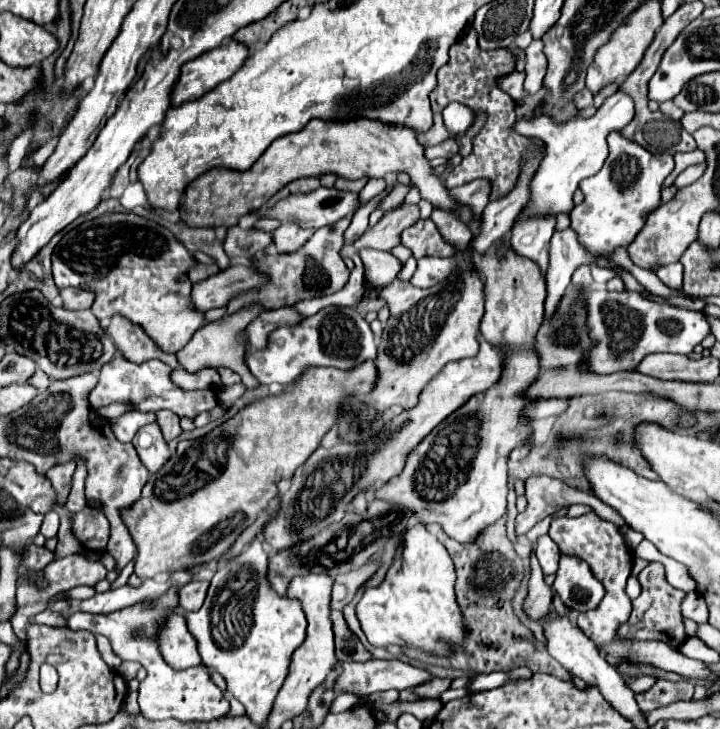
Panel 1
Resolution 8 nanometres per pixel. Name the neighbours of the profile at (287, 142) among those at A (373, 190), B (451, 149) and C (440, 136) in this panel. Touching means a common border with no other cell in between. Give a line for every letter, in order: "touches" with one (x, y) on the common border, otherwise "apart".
A: touches (377, 178)
B: touches (425, 155)
C: touches (419, 141)

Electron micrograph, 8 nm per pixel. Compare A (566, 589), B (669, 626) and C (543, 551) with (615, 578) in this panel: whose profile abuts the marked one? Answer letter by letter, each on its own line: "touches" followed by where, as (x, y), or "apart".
A: touches (594, 577)
B: touches (627, 619)
C: touches (555, 543)

